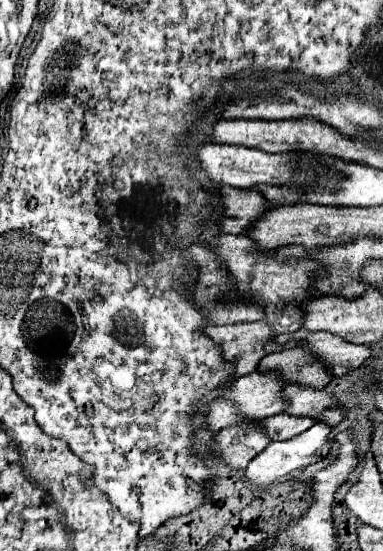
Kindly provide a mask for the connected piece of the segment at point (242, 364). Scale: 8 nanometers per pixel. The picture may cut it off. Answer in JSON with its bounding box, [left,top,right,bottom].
[205,322,273,376]

